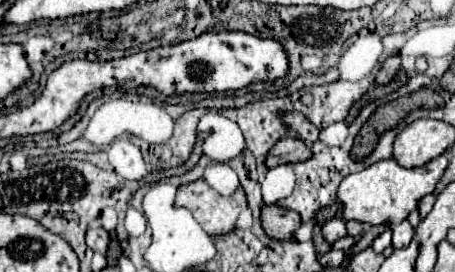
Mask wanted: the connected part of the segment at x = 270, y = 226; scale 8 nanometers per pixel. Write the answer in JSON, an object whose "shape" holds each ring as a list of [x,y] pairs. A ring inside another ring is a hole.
{"shape":[[[264,205],[262,209],[262,227],[266,235],[278,241],[292,241],[296,229],[300,227],[300,215],[288,211],[280,205]]]}

